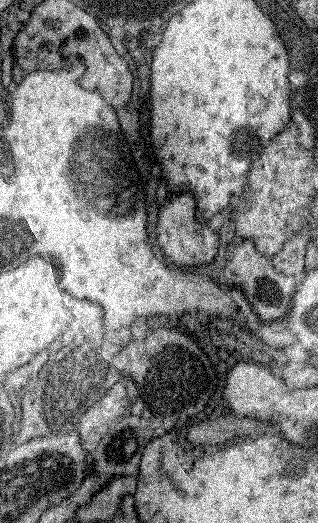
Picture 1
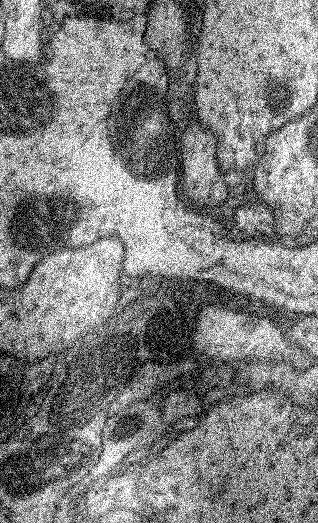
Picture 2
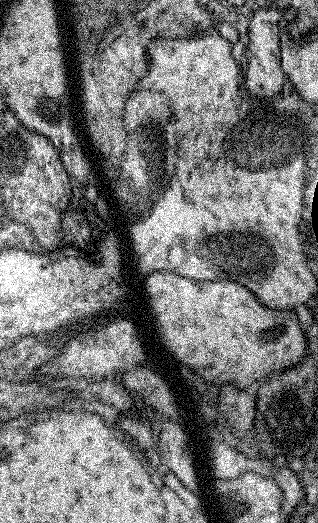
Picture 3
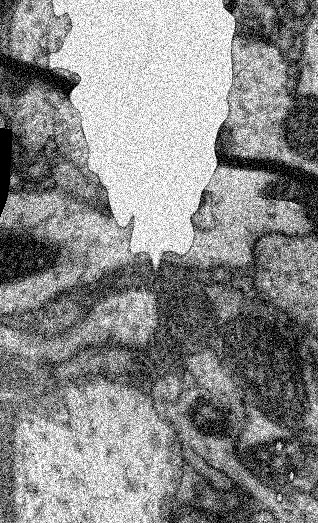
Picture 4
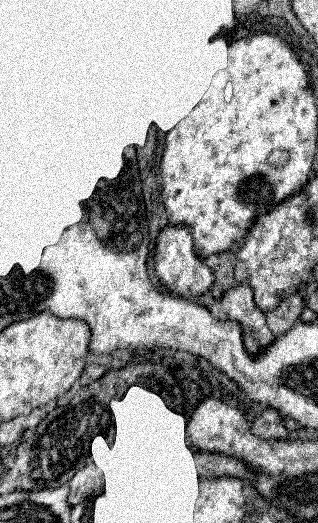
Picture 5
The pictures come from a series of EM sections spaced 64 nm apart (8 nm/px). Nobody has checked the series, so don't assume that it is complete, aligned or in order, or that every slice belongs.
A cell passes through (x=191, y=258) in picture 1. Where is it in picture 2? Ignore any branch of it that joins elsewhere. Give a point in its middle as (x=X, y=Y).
(x=201, y=182)

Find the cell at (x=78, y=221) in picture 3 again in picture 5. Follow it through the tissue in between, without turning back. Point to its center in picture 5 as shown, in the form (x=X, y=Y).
(x=237, y=306)

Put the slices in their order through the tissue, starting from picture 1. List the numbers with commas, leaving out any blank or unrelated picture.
1, 5, 4, 2, 3

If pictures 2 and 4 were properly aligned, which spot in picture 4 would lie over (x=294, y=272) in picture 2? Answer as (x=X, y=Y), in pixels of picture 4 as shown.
(x=95, y=228)

